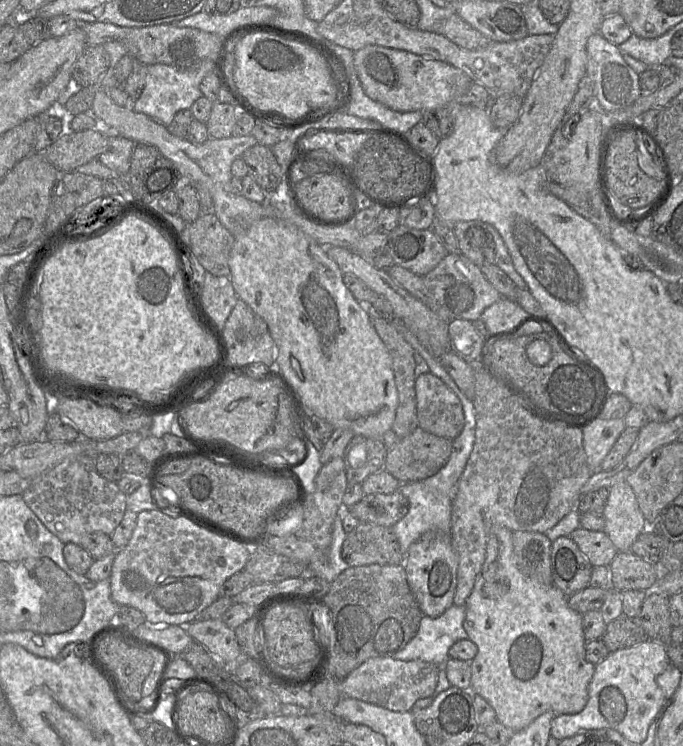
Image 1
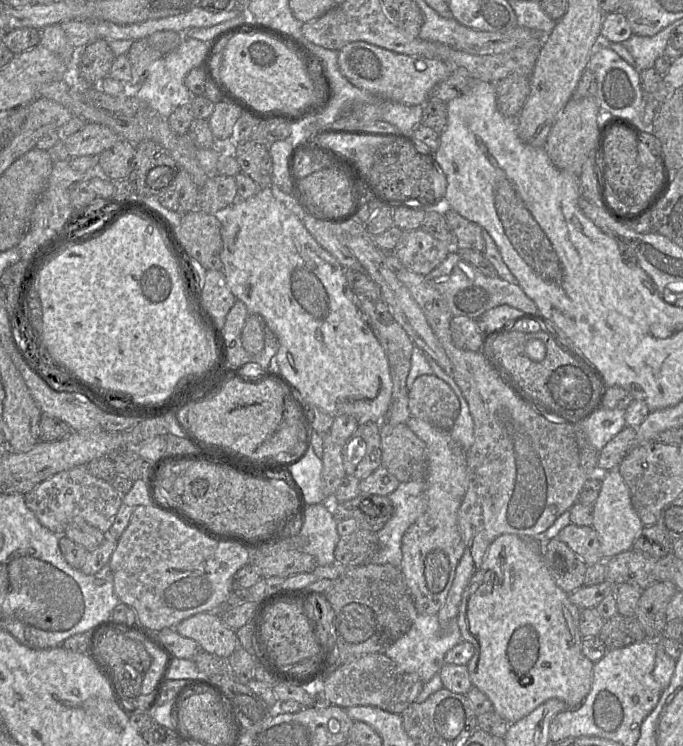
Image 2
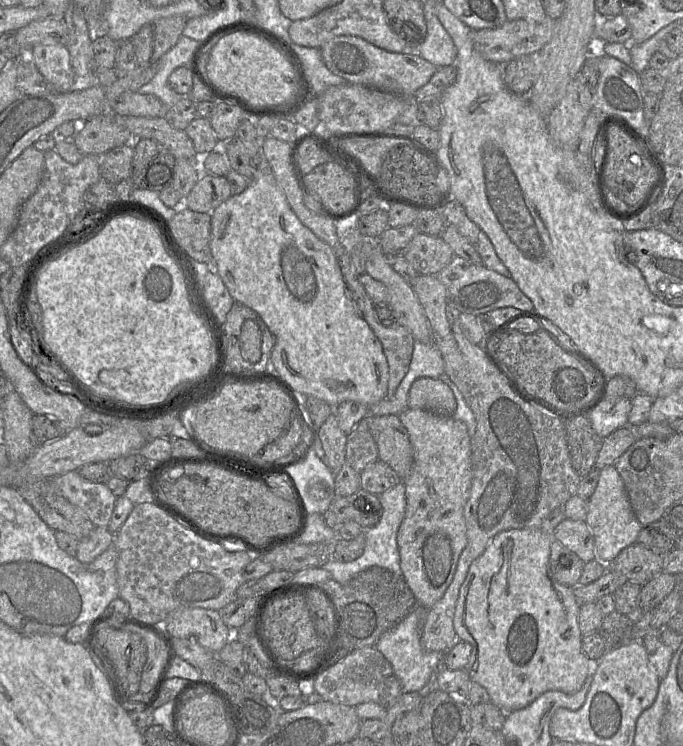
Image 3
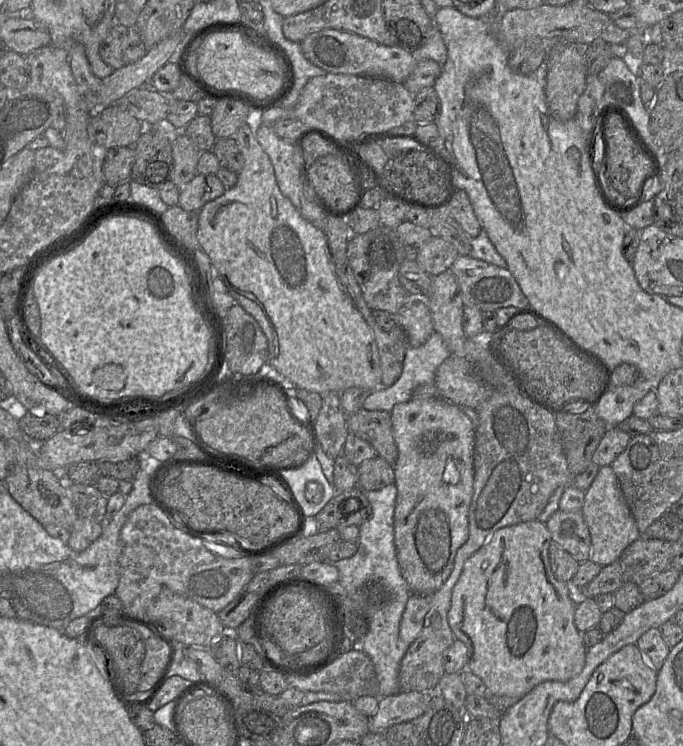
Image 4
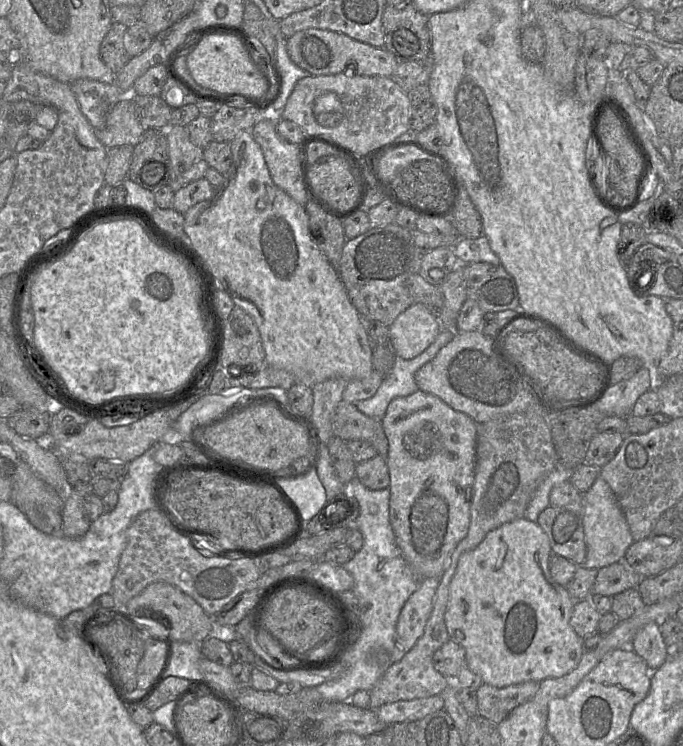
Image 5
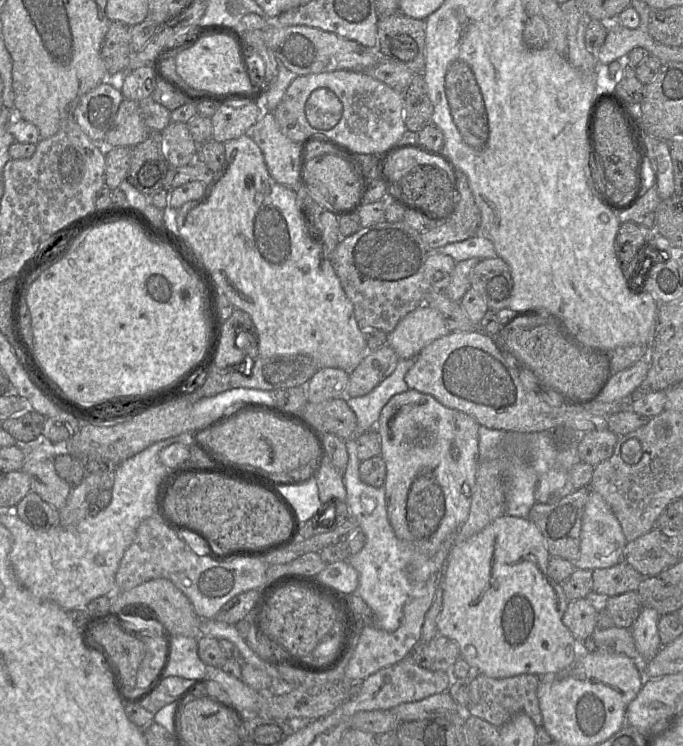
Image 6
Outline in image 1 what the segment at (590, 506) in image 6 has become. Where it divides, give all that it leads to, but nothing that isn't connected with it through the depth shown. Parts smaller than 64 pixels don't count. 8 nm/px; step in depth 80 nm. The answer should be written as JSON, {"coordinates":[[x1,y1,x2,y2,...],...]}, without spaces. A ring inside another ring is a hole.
{"coordinates":[[626,481,608,488,608,498,602,514,604,532,618,552,630,551,638,536,648,528,634,492]]}

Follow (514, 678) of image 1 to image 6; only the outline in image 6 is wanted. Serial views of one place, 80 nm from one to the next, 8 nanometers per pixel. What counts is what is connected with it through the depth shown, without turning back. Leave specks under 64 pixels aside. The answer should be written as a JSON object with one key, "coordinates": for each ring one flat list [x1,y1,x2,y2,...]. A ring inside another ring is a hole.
{"coordinates":[[506,514,450,550,442,574,443,603,437,618,438,633,456,642,460,656,479,673,491,678,520,674,541,677,565,670,574,663,577,640,562,622,569,600,561,585,548,574,549,558,536,524,529,518]]}

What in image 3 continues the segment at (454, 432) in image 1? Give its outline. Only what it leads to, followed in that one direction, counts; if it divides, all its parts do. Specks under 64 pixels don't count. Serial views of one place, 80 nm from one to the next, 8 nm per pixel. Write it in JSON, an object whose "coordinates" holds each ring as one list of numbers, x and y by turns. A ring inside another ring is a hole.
{"coordinates":[[421,377,410,387,408,408,423,409,442,417,453,417,457,402,450,387,440,378]]}

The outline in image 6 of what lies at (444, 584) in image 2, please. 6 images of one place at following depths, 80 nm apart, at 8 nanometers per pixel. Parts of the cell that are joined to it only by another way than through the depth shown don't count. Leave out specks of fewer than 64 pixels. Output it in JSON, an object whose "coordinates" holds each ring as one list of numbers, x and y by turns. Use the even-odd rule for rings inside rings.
{"coordinates":[[409,389,406,392,393,396,381,410,375,430,381,440,381,457,386,464,386,480,384,483,386,490,386,506,388,519,396,534,402,541,414,545,426,556,433,556,439,550,444,540,457,529,459,529,469,516,471,497,474,493,476,474,479,466,479,435,480,424,471,416,461,411,448,408,437,401,429,394,423,394,416,390]]}

